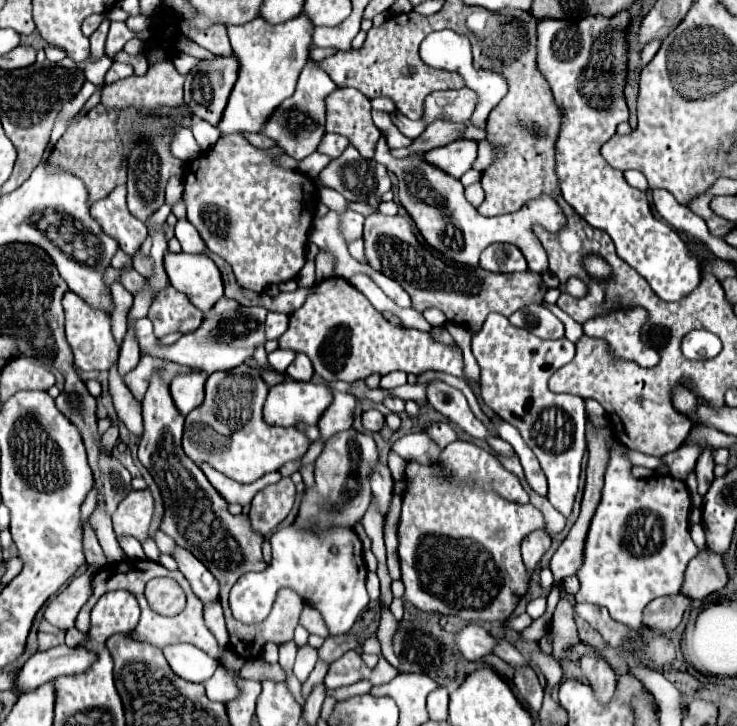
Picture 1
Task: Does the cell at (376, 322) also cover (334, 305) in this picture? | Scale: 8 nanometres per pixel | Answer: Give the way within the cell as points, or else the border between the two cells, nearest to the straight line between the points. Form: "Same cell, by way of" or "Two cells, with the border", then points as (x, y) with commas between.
Same cell, by way of (355, 312)

